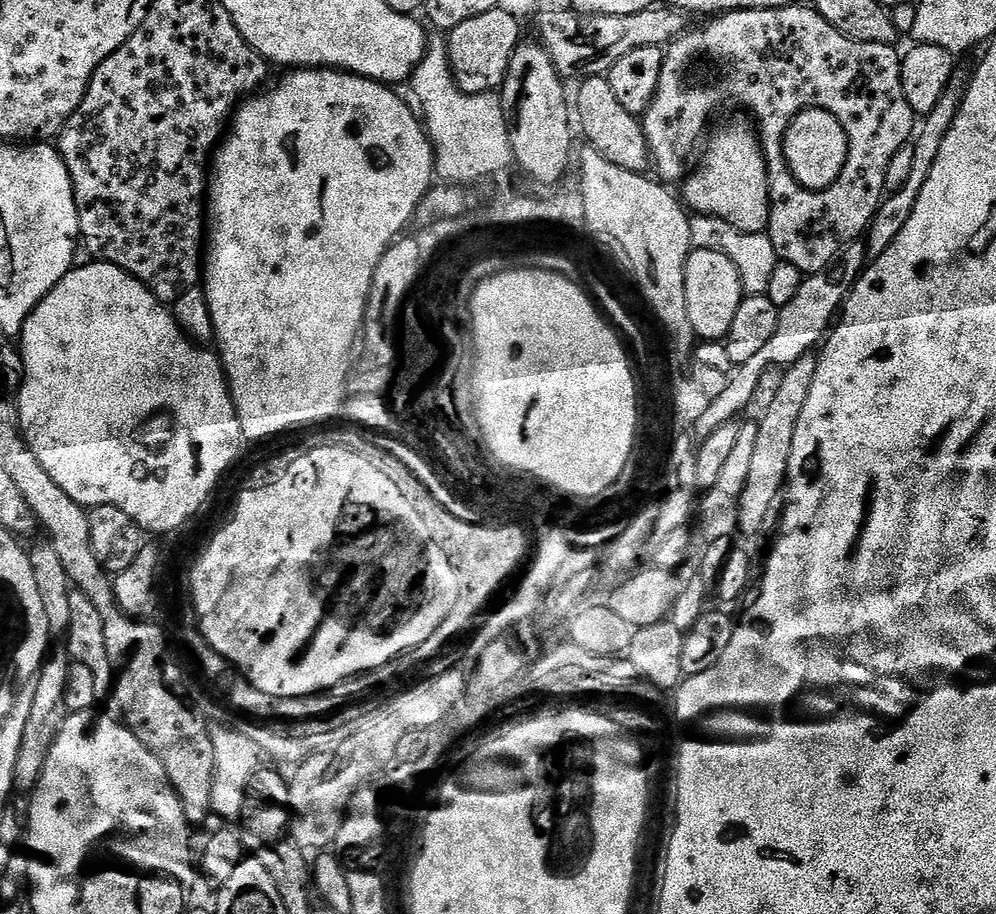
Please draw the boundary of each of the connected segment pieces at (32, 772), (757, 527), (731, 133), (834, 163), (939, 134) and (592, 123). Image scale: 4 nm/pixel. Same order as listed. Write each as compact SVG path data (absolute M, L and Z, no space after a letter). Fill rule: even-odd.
M56 647L41 665L40 673L33 684L31 710L27 716L26 726L23 730L23 738L19 744L18 756L15 760L13 787L17 790L30 790L35 787L36 780L40 776L41 768L45 764L46 754L53 744L56 731L63 717L63 700L66 686L66 675L69 674L71 657L65 647Z
M809 354L798 358L798 362L784 369L782 386L766 414L758 420L758 439L754 450L750 474L746 486L742 489L740 501L736 504L734 515L736 524L744 536L756 536L764 528L768 515L773 515L784 491L790 470L790 450L794 450L794 429L798 427L798 418L802 415L802 406L810 398L810 386L814 386L817 357Z
M738 114L733 116L736 116L733 120L717 123L711 129L703 149L704 157L703 152L699 157L700 165L697 168L695 165L683 181L682 200L693 213L722 218L722 222L730 222L730 226L738 226L743 232L767 232L772 198L768 195L768 163L764 161L764 147L760 144L755 123L748 118L742 120Z
M806 110L794 116L780 142L780 154L792 184L796 190L816 196L824 196L828 186L834 186L834 178L844 162L844 152L844 130L840 130L840 126L834 122L834 116L824 110Z
M960 74L953 75L952 81L948 84L948 89L942 94L942 98L938 98L938 106L934 106L934 110L930 110L930 114L919 121L918 131L915 133L914 143L912 144L914 166L910 170L910 179L906 182L906 186L902 186L902 190L891 193L881 203L876 216L872 219L872 223L868 225L866 247L869 257L881 256L894 242L894 238L898 238L898 233L902 230L902 226L906 226L906 218L910 218L910 214L914 210L914 202L918 198L918 194L922 194L922 186L926 186L926 178L930 174L930 166L934 166L934 158L938 158L938 150L942 146L942 138L946 138L954 118L960 112L960 104L964 101L965 91L965 77L960 77Z
M607 75L589 76L579 81L580 89L576 92L576 104L574 100L574 112L580 115L578 128L584 131L587 143L598 154L602 154L614 166L622 166L622 170L630 170L641 174L647 173L650 168L648 143L644 133L644 125L637 117L630 114L630 110L622 107L614 90L610 90L610 82Z

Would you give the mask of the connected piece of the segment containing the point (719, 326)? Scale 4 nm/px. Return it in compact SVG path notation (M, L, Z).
M697 248L686 262L686 310L690 310L690 326L701 341L723 341L728 335L734 314L745 298L742 278L738 278L738 268L726 254L718 250Z

